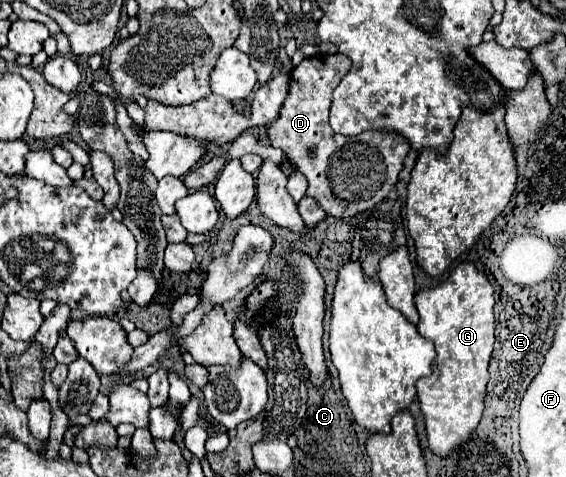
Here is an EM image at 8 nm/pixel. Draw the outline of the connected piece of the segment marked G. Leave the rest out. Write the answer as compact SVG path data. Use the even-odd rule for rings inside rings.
M471 262L459 264L439 286L415 294L421 316L419 334L435 344L437 358L433 374L417 382L417 396L425 416L429 448L435 456L447 458L473 434L483 418L485 388L489 382L489 358L495 344L493 286Z

